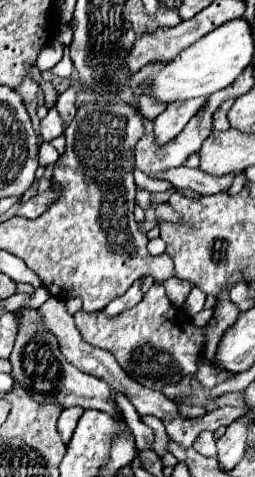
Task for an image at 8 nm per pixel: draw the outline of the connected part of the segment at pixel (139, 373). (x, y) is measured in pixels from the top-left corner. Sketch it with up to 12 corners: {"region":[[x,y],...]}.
{"region":[[162,284],[106,318],[76,312],[84,340],[140,384],[188,398],[208,324]]}

